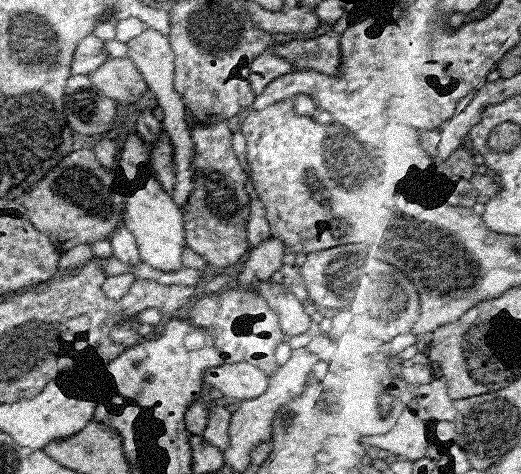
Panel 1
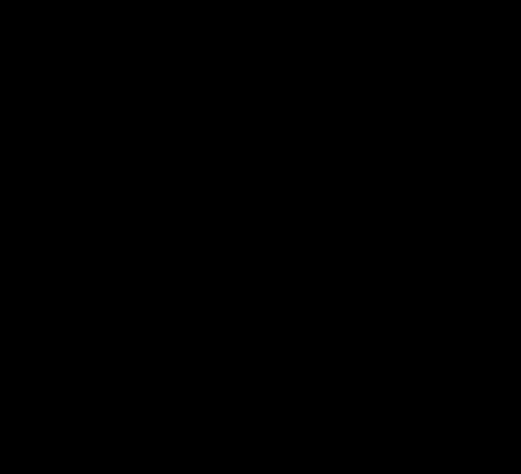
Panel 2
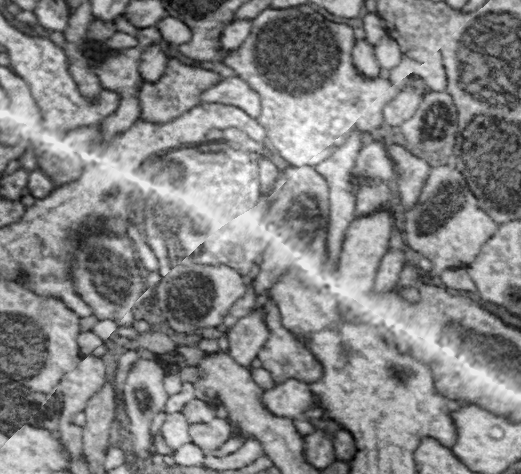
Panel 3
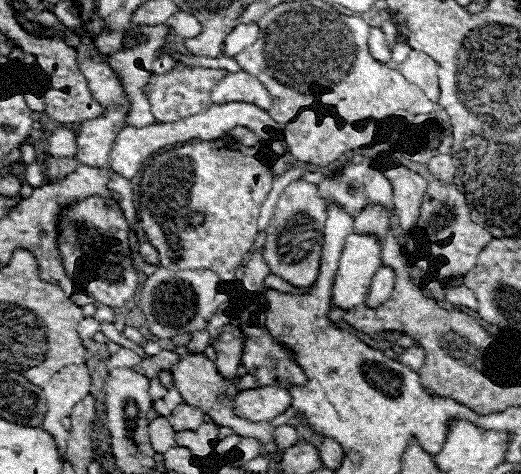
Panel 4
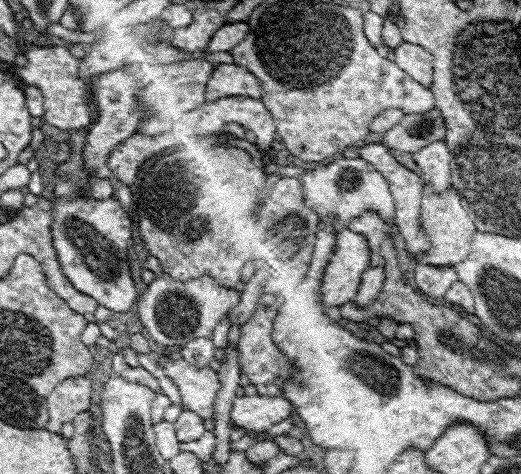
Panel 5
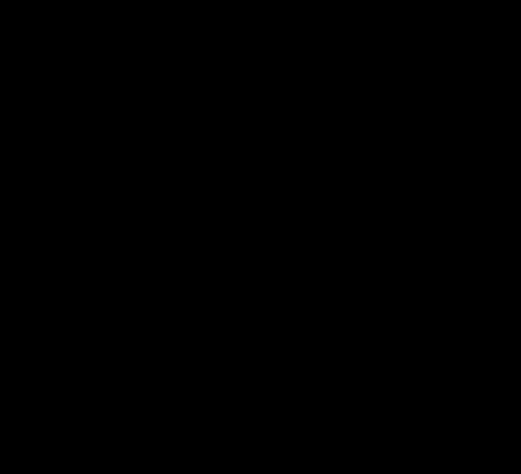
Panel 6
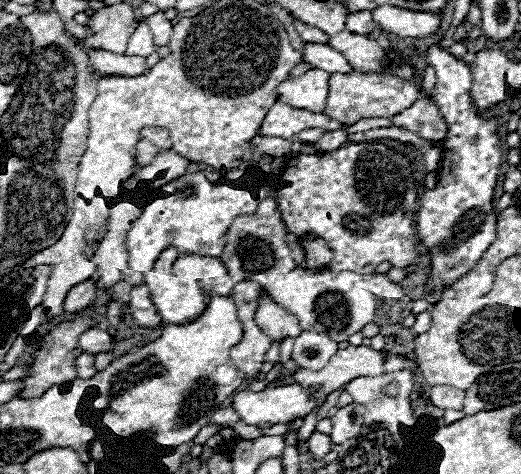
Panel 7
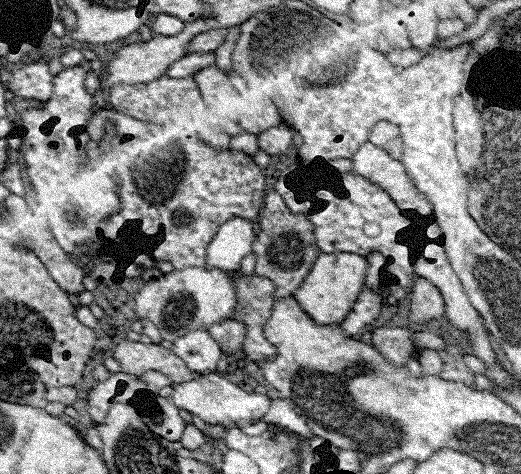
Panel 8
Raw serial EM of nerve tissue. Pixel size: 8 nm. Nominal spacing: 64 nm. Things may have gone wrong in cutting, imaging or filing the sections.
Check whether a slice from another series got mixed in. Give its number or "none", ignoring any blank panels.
none

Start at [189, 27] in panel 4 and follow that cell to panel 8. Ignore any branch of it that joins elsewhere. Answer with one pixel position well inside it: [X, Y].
[165, 25]

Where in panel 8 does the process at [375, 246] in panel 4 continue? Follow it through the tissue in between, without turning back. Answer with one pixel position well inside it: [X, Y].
[328, 296]

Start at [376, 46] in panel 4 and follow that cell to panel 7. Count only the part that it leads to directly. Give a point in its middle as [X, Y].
[161, 29]

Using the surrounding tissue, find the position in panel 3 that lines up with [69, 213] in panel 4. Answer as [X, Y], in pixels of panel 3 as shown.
[68, 224]

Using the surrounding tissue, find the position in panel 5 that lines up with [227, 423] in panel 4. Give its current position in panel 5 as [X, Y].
[231, 430]

